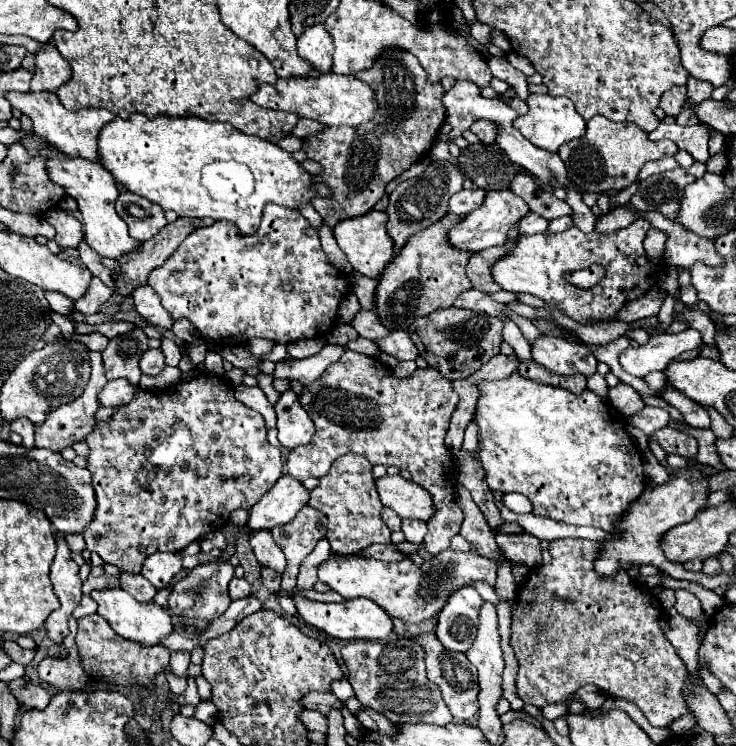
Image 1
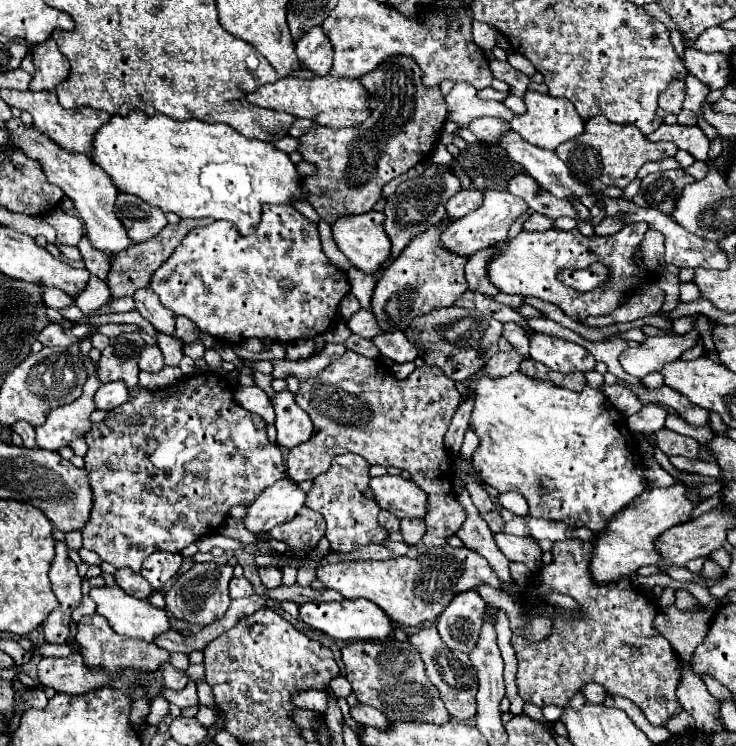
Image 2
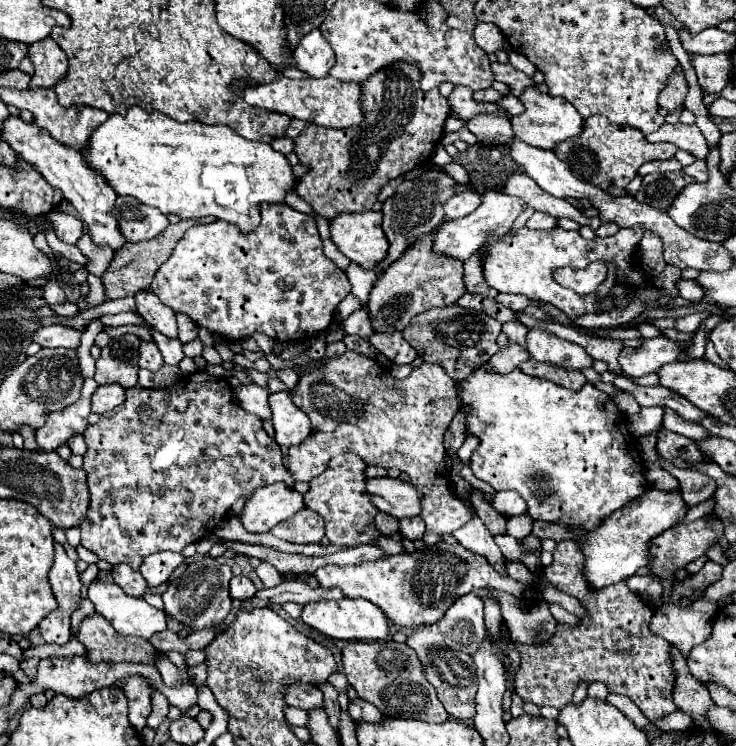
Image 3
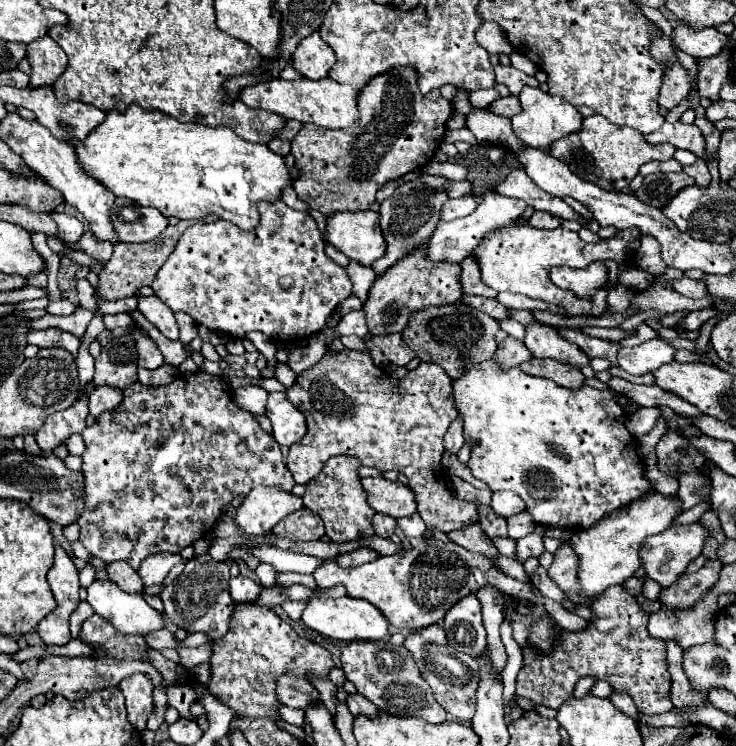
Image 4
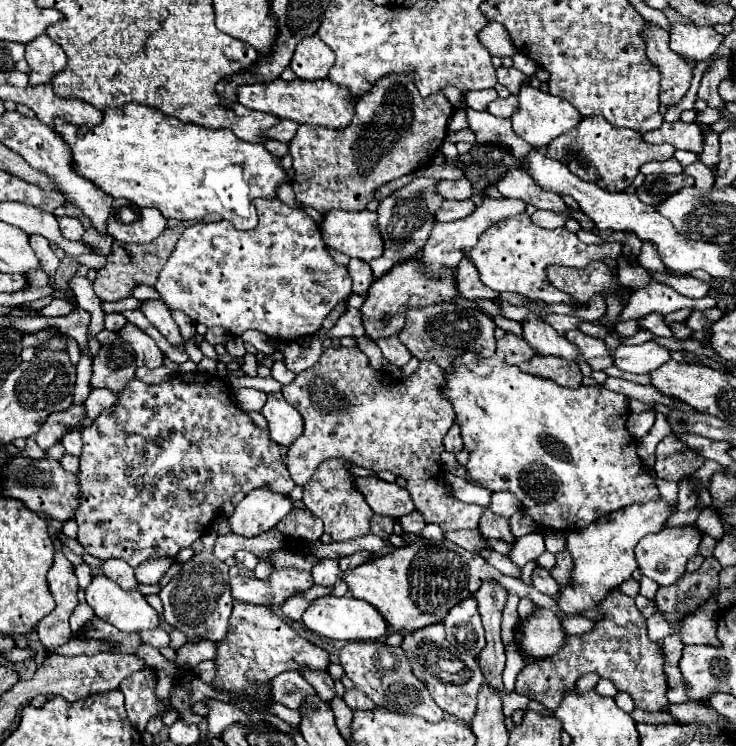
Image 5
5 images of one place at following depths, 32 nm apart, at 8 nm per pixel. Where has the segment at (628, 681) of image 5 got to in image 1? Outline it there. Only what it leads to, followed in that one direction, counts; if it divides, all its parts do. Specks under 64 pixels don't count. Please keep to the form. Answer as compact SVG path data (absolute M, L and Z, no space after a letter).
M582 538L552 540L548 548L552 562L534 568L518 586L518 600L512 610L510 628L510 646L520 664L516 678L518 696L524 704L542 708L544 704L564 702L584 684L596 684L608 696L636 704L652 726L668 728L674 720L692 712L684 700L690 672L660 626L660 600L624 570L618 570L614 576L600 576L594 570L600 548L602 544Z

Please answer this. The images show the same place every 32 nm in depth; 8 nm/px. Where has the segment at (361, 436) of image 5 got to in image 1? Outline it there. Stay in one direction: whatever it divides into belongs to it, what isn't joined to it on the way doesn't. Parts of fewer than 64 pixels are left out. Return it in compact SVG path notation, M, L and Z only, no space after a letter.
M344 350L342 358L336 364L330 364L324 376L320 376L320 380L304 386L304 392L300 394L300 404L316 424L316 434L310 444L294 448L290 452L290 458L286 460L288 472L296 480L306 480L310 476L322 478L330 472L334 460L338 460L344 454L360 454L368 458L374 466L384 464L406 468L416 484L422 484L422 488L432 492L432 498L438 506L436 518L428 522L424 546L430 554L444 552L450 548L450 538L460 532L464 520L462 510L456 506L456 488L452 484L452 454L444 444L444 436L448 432L448 422L456 408L456 402L458 394L452 390L450 380L444 380L434 368L418 368L410 378L396 378L388 368L380 364L380 360L352 350Z

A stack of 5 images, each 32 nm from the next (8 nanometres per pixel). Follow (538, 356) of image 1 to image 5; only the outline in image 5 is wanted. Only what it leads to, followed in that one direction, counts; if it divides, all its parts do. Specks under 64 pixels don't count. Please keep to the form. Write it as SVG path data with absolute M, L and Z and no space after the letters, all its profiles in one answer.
M530 312L524 322L524 340L536 350L538 356L560 356L570 362L580 360L580 350L550 324L534 316L534 312Z

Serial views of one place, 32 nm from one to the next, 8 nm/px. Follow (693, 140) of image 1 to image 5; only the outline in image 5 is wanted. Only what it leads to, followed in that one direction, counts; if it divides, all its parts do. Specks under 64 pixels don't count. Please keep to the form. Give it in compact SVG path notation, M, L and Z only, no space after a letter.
M682 120L674 122L674 124L668 124L664 122L658 130L652 130L648 134L642 136L648 144L672 144L676 150L690 150L690 152L696 152L696 154L702 154L702 148L704 148L704 138L702 138L702 132L700 128L692 122L692 124L686 124Z

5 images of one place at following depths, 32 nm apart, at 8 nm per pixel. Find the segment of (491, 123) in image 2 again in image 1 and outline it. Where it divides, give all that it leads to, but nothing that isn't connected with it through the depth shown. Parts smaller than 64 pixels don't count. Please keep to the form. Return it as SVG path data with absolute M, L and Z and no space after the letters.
M476 120L476 124L472 124L470 130L472 130L482 142L486 142L486 144L492 144L492 142L494 142L496 128L494 128L492 122L488 122L488 120Z

